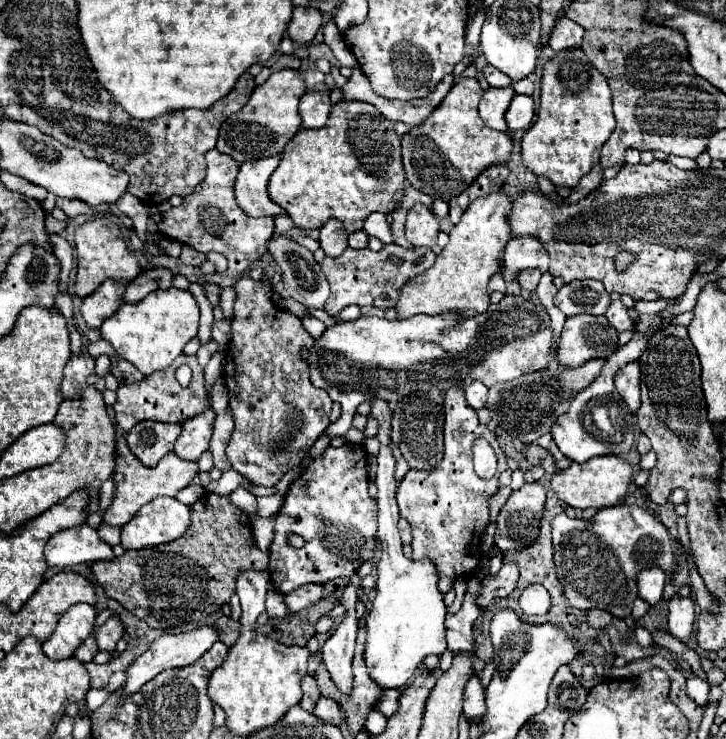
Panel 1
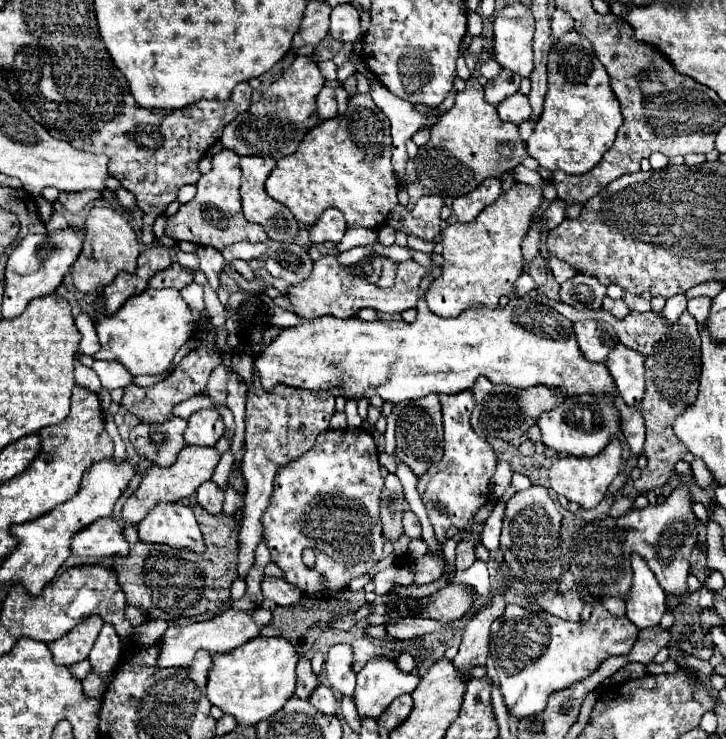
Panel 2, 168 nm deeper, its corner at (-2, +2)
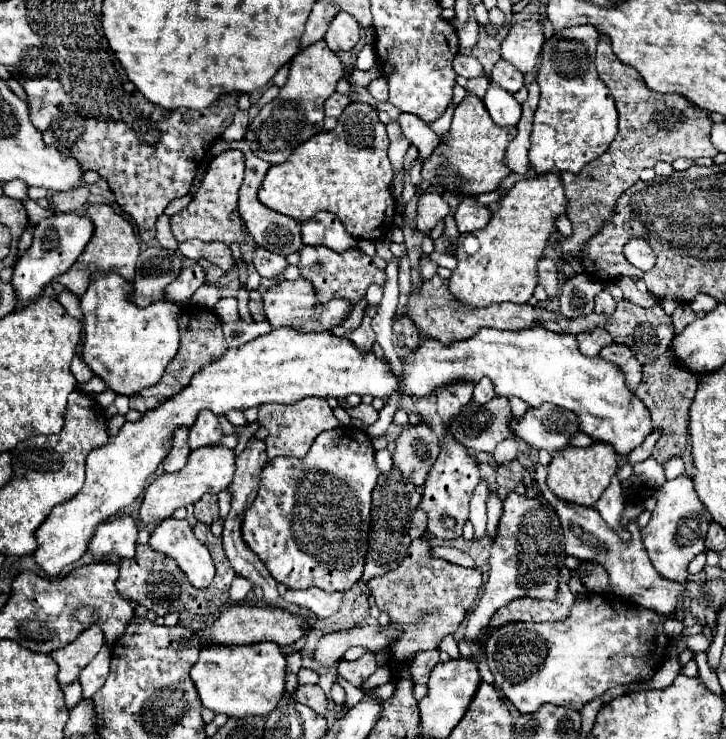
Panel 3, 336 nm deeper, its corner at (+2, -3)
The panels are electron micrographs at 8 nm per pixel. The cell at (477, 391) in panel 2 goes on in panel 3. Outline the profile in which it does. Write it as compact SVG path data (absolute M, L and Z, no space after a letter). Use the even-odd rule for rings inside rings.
M479 380L479 382L475 382L475 390L473 390L473 400L475 400L475 402L485 404L485 402L489 402L493 396L495 396L495 392L493 392L493 384L491 384L489 380Z

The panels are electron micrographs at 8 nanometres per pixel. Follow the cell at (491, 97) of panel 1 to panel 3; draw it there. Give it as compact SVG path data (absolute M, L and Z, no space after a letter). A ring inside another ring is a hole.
M499 60L489 76L489 80L501 88L505 88L509 94L515 94L521 86L523 86L523 74L519 74L519 70L515 70L509 62Z

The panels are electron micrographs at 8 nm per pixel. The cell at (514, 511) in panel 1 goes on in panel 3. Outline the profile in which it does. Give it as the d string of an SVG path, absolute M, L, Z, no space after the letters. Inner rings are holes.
M509 492L503 502L503 516L499 532L491 546L489 580L477 608L471 612L465 626L465 640L479 642L489 628L493 614L515 598L531 596L541 600L555 600L559 596L559 572L565 564L563 530L555 510L545 508L537 498L525 498Z

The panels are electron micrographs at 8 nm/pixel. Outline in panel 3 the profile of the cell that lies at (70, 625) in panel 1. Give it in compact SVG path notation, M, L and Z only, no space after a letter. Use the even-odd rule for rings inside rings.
M91 624L73 642L51 652L51 658L59 664L59 674L57 674L59 684L65 686L65 684L71 684L73 680L77 680L79 670L83 670L83 666L87 666L87 662L91 662L91 658L99 652L99 646L103 646L103 644L105 644L103 632L99 630L99 626Z

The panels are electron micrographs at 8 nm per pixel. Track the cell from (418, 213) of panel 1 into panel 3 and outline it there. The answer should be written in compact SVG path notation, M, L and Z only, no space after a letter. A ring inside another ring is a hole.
M435 192L421 194L417 202L417 216L415 224L423 234L429 234L439 220L443 220L449 214L449 204Z

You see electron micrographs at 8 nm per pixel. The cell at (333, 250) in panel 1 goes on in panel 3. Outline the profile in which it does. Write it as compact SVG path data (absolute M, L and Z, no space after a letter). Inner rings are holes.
M319 212L315 218L301 224L303 244L307 246L327 246L337 252L345 252L357 246L357 240L347 234L341 220L331 212Z

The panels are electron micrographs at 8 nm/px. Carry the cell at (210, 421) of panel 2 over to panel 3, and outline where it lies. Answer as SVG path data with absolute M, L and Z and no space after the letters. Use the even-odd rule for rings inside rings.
M201 410L195 424L189 428L189 448L197 450L201 446L215 446L219 444L221 436L223 430L217 416L209 410Z

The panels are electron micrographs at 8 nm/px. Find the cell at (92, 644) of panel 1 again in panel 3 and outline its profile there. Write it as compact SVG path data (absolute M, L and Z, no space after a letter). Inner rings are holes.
M77 680L71 682L71 686L65 686L63 692L65 692L65 704L67 704L67 708L71 710L71 708L81 700L81 694L83 694L81 682L77 682Z

